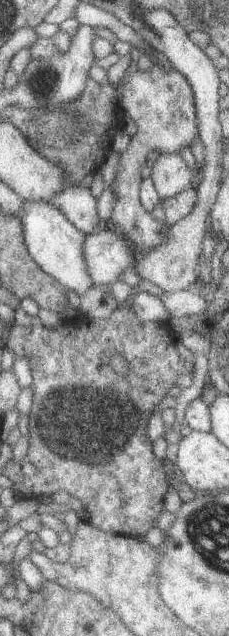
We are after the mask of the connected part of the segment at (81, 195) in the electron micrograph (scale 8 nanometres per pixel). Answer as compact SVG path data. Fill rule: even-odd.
M67 186L45 202L57 207L77 230L86 235L101 226L96 211L96 198L93 198L86 187Z

